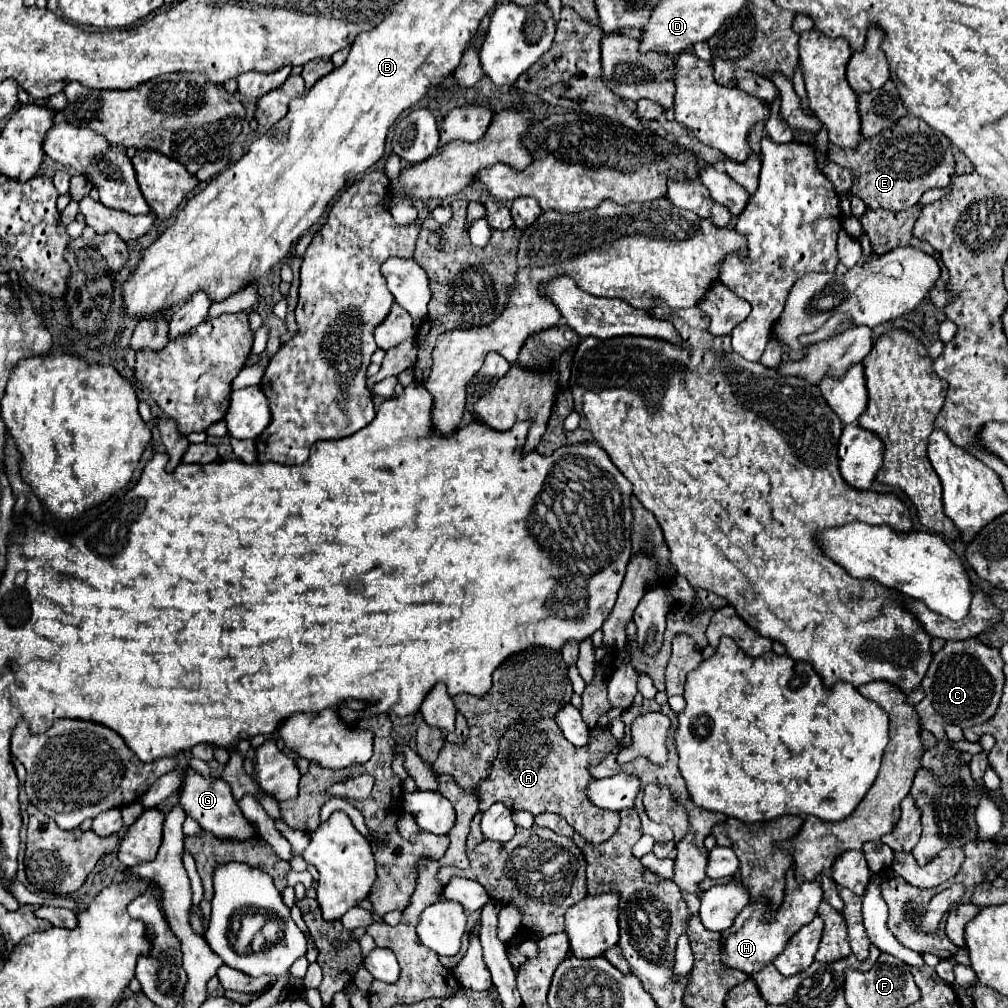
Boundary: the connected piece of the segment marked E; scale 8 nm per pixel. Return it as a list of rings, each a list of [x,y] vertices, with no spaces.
[[[906,115],[890,127],[890,131],[882,131],[874,139],[864,139],[856,149],[842,149],[828,145],[828,157],[854,171],[858,179],[854,187],[854,195],[858,195],[868,209],[888,209],[902,211],[914,207],[924,191],[934,187],[946,187],[954,177],[954,153],[952,143],[946,135],[928,127],[922,119],[914,115]]]

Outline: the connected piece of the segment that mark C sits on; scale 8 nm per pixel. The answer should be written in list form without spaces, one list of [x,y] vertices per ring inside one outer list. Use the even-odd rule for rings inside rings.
[[[978,639],[966,641],[946,641],[942,651],[938,651],[930,663],[930,671],[922,681],[926,697],[916,705],[922,729],[934,733],[936,739],[944,737],[944,727],[948,723],[960,725],[962,729],[974,727],[988,721],[1000,703],[1004,687],[1004,661],[998,649],[980,643]]]

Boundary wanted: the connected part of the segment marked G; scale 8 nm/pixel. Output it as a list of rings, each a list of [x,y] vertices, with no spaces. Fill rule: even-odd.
[[[190,767],[182,793],[180,793],[180,805],[188,815],[192,815],[200,823],[202,829],[212,831],[214,835],[218,835],[222,839],[246,841],[246,839],[252,839],[258,835],[256,825],[244,817],[238,801],[232,797],[230,785],[224,779],[206,779]]]

